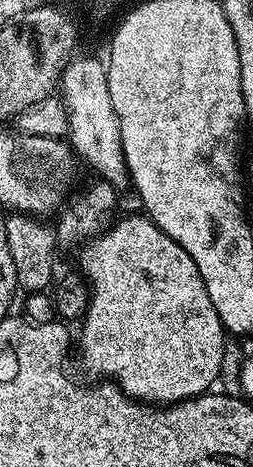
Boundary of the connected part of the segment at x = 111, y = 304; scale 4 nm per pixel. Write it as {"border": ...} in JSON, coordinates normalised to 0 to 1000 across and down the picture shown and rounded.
{"border":[[[569,456],[510,458],[498,467],[466,465],[427,493],[348,512],[316,529],[320,578],[332,602],[352,617],[352,655],[328,668],[320,698],[320,784],[356,801],[368,814],[427,814],[486,837],[506,852],[538,852],[545,861],[577,865],[680,865],[715,861],[731,852],[775,852],[806,844],[826,827],[874,801],[874,782],[889,775],[889,696],[866,685],[866,668],[850,668],[850,651],[834,651],[834,634],[818,634],[818,617],[802,608],[802,591],[787,591],[787,574],[755,548],[704,518],[676,514],[644,488],[628,488]]]}

